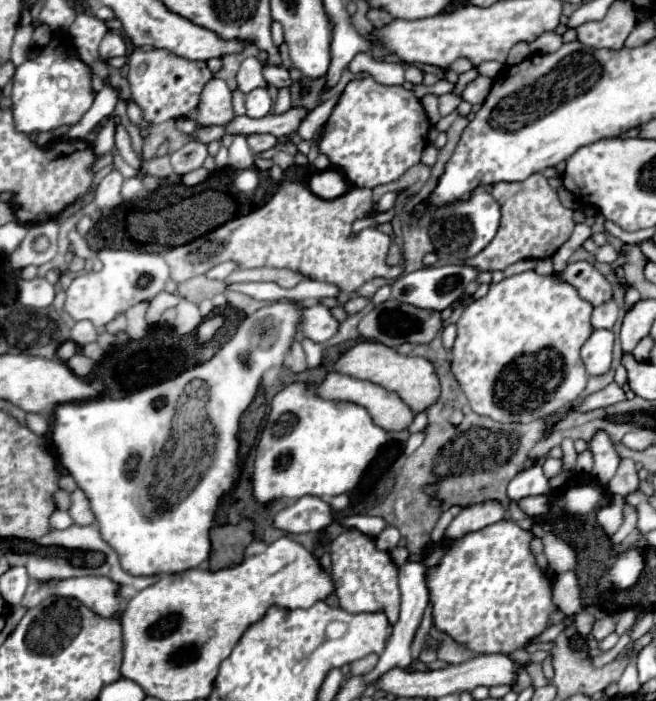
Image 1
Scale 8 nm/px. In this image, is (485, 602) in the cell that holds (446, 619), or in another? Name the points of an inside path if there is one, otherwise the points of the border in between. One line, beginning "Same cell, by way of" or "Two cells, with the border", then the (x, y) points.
Same cell, by way of (449, 623), (458, 619)

